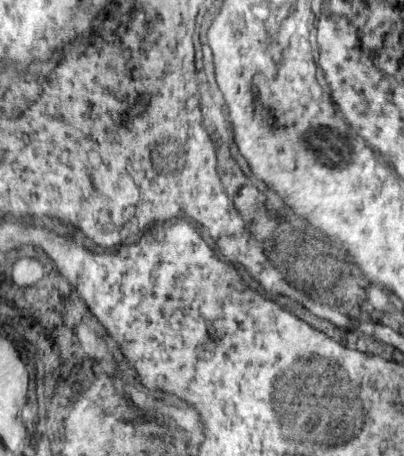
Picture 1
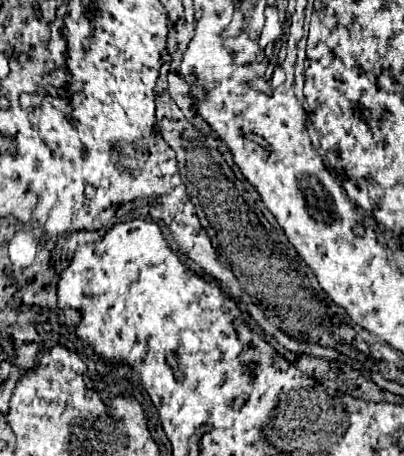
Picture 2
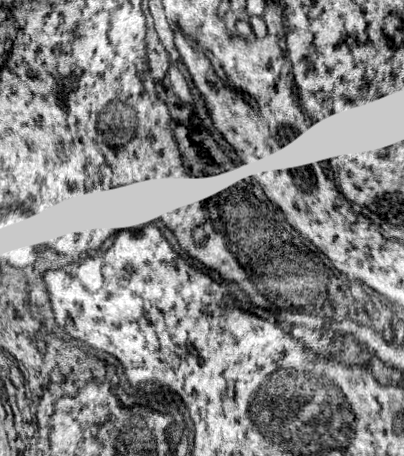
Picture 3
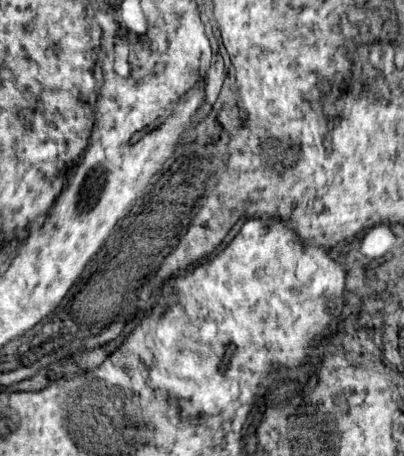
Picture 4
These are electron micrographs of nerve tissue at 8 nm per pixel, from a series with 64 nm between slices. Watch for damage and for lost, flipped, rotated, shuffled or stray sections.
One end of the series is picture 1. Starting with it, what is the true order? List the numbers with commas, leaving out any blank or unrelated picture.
1, 3, 4, 2

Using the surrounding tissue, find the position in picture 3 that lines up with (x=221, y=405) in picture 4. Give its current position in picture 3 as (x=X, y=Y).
(x=205, y=392)

